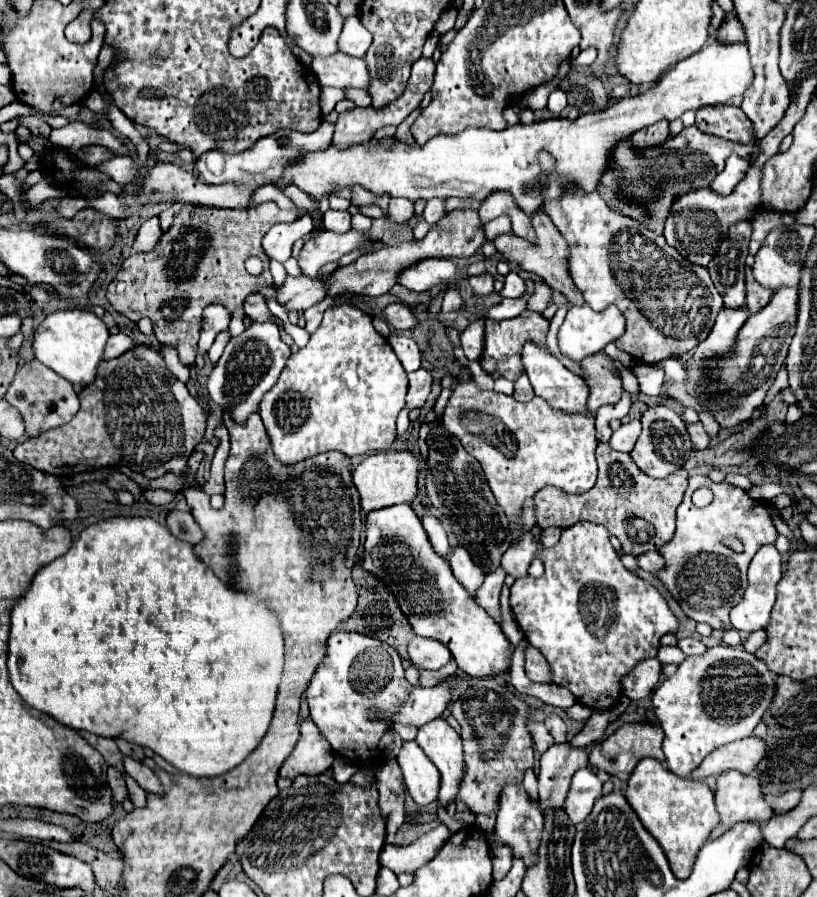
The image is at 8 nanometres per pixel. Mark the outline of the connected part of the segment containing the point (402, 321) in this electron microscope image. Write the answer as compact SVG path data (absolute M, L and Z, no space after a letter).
M391 303L383 309L383 319L395 329L411 329L417 325L417 319L411 315L411 309L401 303Z

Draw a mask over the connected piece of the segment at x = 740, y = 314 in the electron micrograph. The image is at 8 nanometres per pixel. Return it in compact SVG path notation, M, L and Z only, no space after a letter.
M721 309L707 339L695 347L695 355L703 355L703 359L711 361L733 353L737 333L747 321L747 317L747 309Z

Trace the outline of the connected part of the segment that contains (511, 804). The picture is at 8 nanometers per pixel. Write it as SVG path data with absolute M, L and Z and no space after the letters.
M507 783L501 791L499 799L499 815L495 833L513 849L513 855L523 857L525 863L531 863L535 859L535 847L539 847L541 839L541 827L543 827L543 815L539 809L539 801L535 801L523 787L523 783Z

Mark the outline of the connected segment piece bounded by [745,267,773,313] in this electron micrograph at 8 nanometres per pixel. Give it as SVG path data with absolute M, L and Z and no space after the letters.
M745 267L745 275L747 275L747 309L751 313L757 313L759 309L765 307L765 303L769 303L769 299L773 297L773 291L769 291L767 287L755 281L751 267Z

